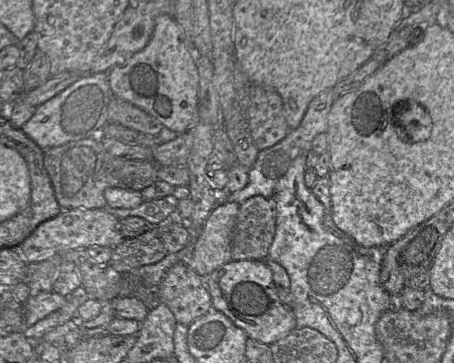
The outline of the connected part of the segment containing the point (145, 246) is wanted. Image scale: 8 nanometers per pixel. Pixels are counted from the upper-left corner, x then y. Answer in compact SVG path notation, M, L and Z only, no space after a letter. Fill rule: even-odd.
M136 238L126 239L113 248L108 264L117 272L128 274L142 266L155 264L167 255L168 252L159 238L154 238L148 243L138 242Z

